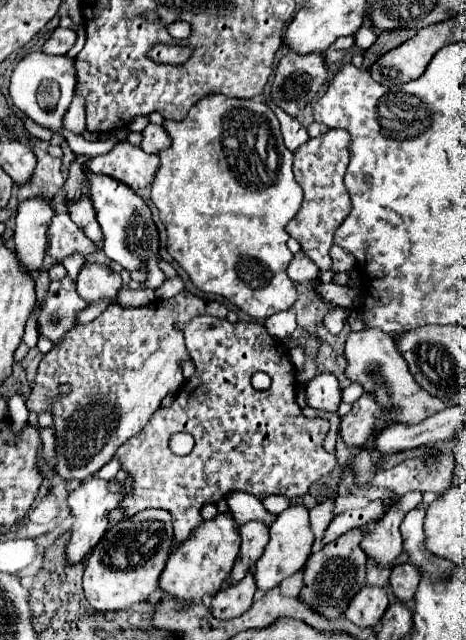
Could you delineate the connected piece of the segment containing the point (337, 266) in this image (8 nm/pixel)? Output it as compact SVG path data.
M334 245L334 247L330 249L330 257L332 257L332 271L336 271L336 273L340 273L340 271L350 271L350 269L356 265L354 257L352 257L346 249L342 249L342 247L338 247L338 245Z

